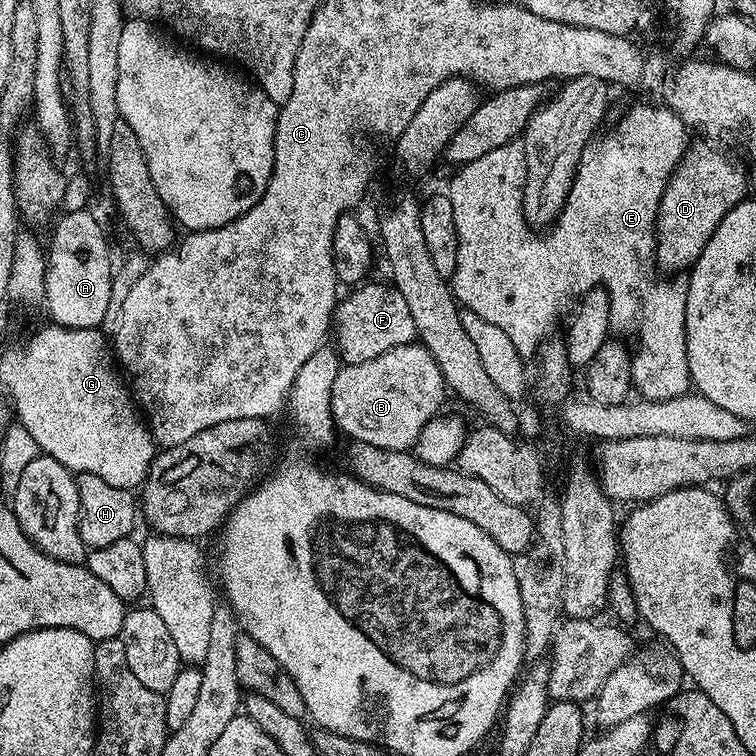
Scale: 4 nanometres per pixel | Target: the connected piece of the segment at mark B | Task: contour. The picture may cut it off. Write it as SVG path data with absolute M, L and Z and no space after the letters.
M423 344L394 346L370 362L344 364L332 383L330 406L337 429L353 441L399 452L411 449L419 432L441 411L446 385L438 362Z

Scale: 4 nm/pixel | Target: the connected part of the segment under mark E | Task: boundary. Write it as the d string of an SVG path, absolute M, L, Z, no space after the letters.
M634 105L604 137L593 138L586 145L582 161L584 200L580 197L580 188L573 186L564 209L543 234L534 230L524 217L522 194L526 162L523 143L498 146L474 162L459 165L453 171L456 173L446 189L454 212L458 248L456 265L450 277L452 295L467 311L500 327L510 342L514 342L514 350L518 350L520 356L532 358L544 337L555 329L552 327L560 311L590 289L601 287L608 294L611 323L615 327L617 324L624 332L636 332L636 348L634 344L632 352L632 383L635 391L640 391L639 395L646 400L672 399L687 393L690 381L684 331L688 281L684 278L659 280L654 267L658 206L673 170L690 147L686 133L683 121L668 107Z

